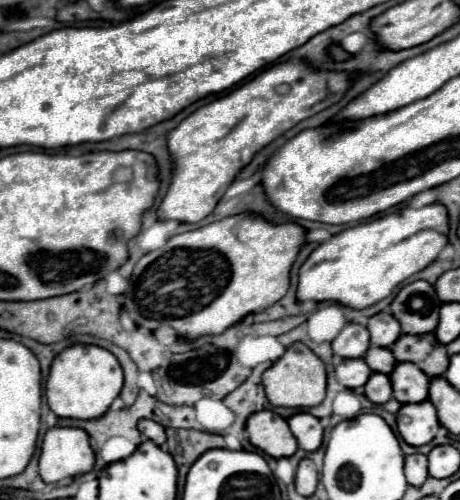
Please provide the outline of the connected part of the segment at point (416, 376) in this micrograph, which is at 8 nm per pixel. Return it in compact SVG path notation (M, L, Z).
M397 363L389 377L393 397L399 403L421 403L427 399L429 377L419 367L413 367L413 363Z

